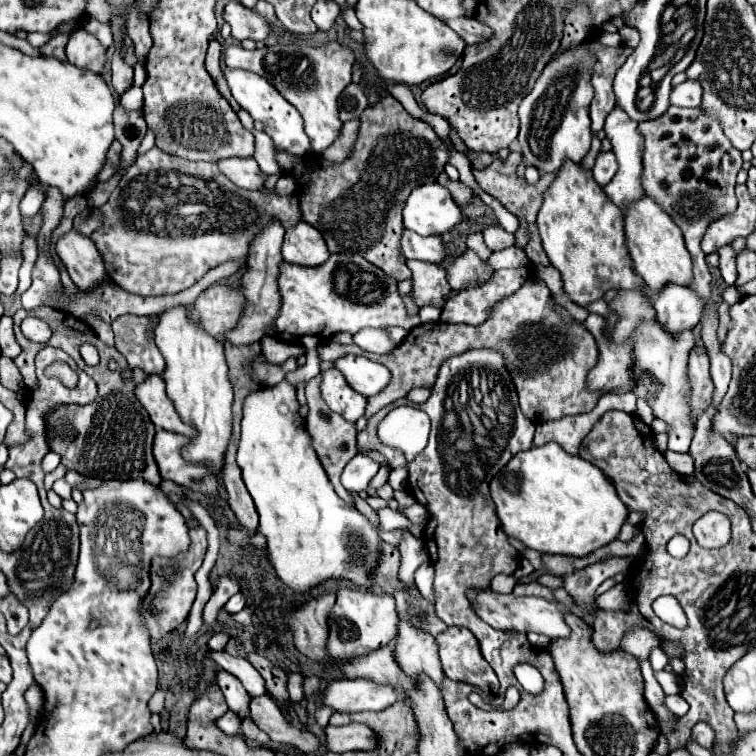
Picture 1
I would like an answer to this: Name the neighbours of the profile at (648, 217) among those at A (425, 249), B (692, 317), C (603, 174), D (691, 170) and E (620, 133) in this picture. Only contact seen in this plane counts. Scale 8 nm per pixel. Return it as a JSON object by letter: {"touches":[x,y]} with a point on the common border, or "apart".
{"A":"apart","B":{"touches":[670,284]},"C":"apart","D":{"touches":[680,231]},"E":{"touches":[633,203]}}

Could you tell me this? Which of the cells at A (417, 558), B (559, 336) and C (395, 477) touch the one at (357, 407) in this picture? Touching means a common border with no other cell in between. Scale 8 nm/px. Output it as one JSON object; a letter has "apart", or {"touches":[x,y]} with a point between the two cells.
{"A":"apart","B":{"touches":[365,407]},"C":"apart"}

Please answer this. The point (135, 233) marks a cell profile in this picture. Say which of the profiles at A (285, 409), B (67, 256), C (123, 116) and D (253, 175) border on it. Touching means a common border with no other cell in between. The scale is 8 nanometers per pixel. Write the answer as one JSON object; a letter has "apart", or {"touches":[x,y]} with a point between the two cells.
{"A":"apart","B":{"touches":[100,257]},"C":{"touches":[134,162]},"D":{"touches":[233,181]}}

